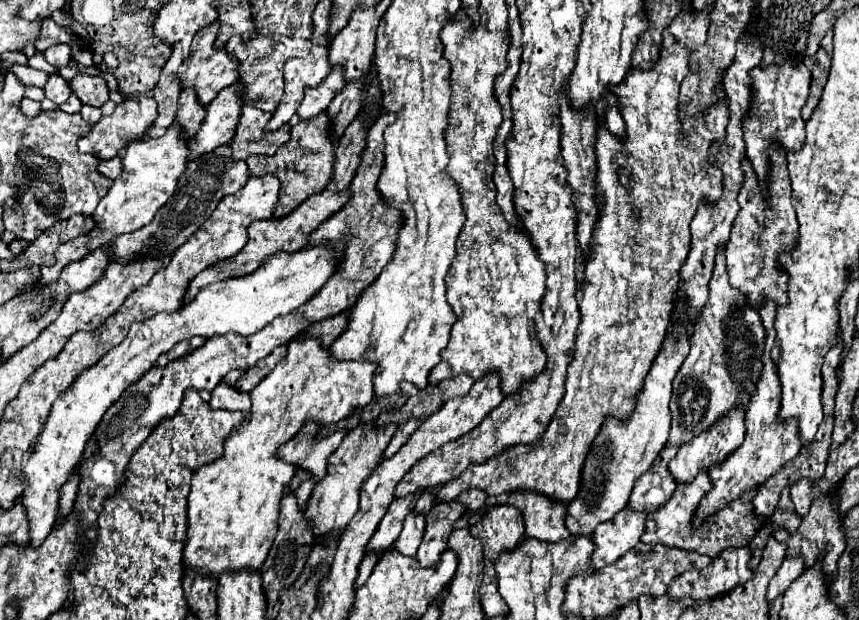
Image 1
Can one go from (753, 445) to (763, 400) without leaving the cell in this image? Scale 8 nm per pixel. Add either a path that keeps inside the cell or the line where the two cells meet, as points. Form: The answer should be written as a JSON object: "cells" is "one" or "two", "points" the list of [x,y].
{"cells":"one","points":[[757,423]]}

